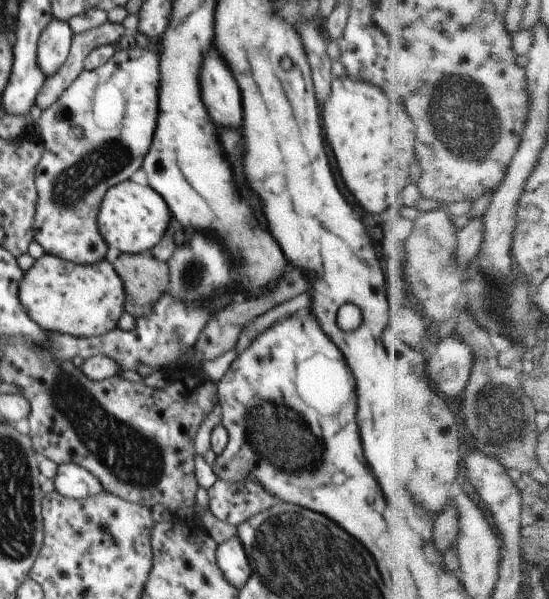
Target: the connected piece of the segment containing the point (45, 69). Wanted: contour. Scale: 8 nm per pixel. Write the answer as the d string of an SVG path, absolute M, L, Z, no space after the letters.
M52 20L41 33L36 52L39 70L47 78L53 76L67 60L73 31L65 21Z

